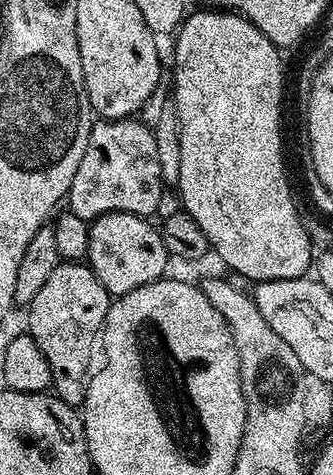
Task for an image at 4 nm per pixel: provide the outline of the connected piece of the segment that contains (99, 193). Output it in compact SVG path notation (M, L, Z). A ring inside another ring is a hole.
M139 118L127 120L97 119L86 142L86 154L78 162L74 182L66 197L67 211L89 222L102 214L125 212L145 218L151 217L158 206L158 198L166 191L160 177L158 146L154 146L152 128Z

